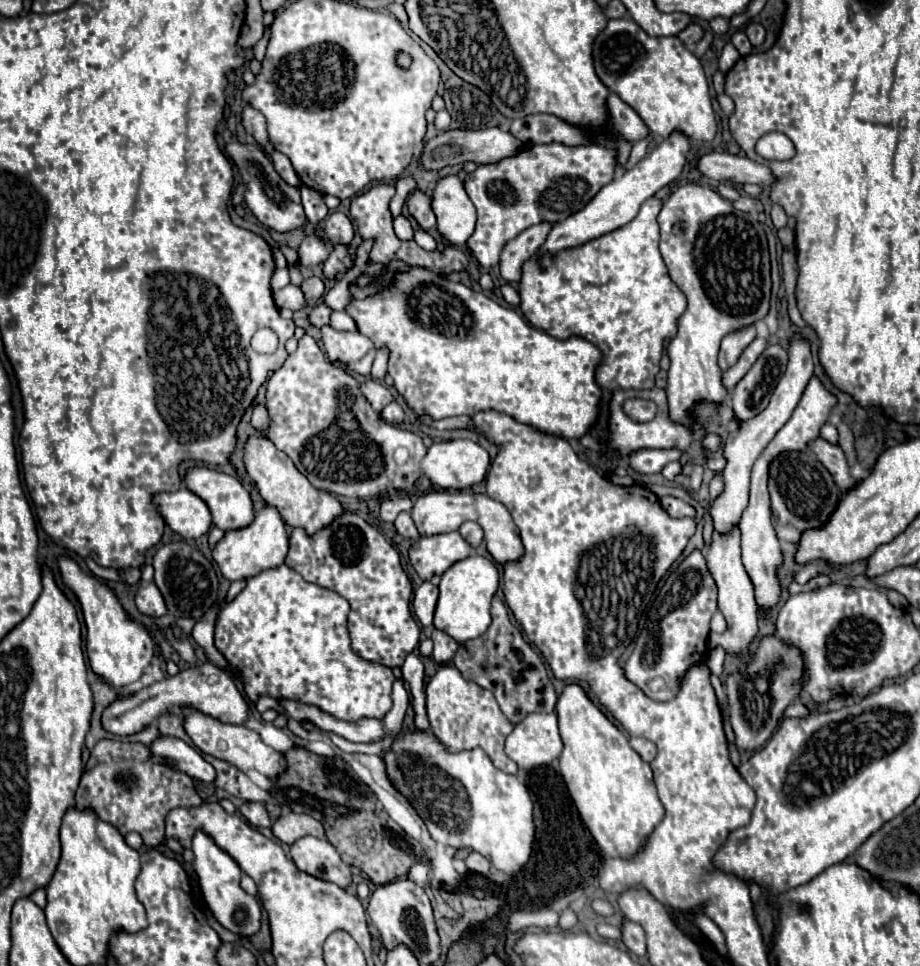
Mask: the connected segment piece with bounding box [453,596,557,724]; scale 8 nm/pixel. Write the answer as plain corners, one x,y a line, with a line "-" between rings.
495,596
491,604
491,626
485,634
481,634
475,640
469,640
459,646
453,664
459,668
459,672
477,682
481,688
487,688
495,694
503,714
509,718
509,722
519,724
525,716
535,712
553,712
555,708
555,688
547,674
547,668
539,656
539,652
525,642
521,630
511,624
507,606
501,598

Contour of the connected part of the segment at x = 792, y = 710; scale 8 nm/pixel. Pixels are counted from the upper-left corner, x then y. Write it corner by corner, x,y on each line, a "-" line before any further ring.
793,702
789,704
787,712
783,714
783,718
805,718
807,716
807,706
801,702

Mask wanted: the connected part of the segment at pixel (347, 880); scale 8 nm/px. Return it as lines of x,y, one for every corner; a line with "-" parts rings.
303,836
291,846
289,856
299,870
315,878
335,882
341,888
351,884
351,866
339,858
339,852
327,840

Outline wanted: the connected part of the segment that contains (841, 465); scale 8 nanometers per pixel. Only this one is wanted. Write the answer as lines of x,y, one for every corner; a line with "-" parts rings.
819,438
819,440
811,440
811,448
809,448
809,450
811,450
811,452
817,456
817,460
833,474
833,478
837,480
837,484
839,484
839,488
841,488
843,494
845,494
851,486
857,484
857,480
849,474
849,466
847,466
845,456
843,456
843,450
841,450
839,446
835,446
835,444

